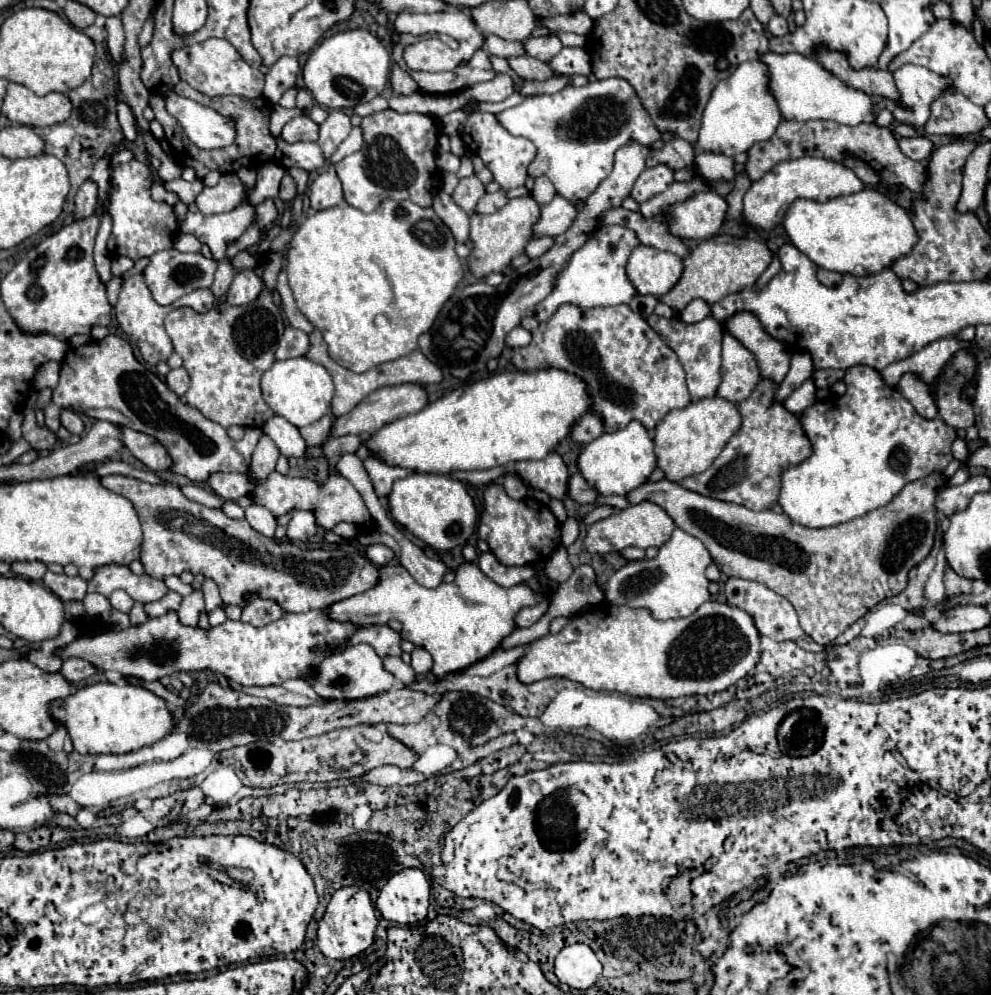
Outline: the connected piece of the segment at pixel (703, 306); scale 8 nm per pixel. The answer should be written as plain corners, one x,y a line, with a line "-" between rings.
696,299
696,301
692,301
692,303
680,313
680,317
682,317
682,321
686,321
686,323
696,323
696,321
706,319
710,313
712,313
712,311
710,311
710,305
708,305
706,301
702,301
702,299

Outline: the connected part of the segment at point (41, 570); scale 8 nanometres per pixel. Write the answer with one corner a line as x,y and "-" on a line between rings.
12,563
12,573
20,575
20,577
26,577
26,579
32,579
32,581
40,581
46,573
46,565
44,563

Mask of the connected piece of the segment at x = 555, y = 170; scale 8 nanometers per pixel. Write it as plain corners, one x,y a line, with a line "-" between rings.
610,77
610,79
602,79
594,83
590,81
584,87
568,85
554,95
526,97
524,103
498,113
498,119
512,135
526,137
536,145
538,153
536,153
536,159
528,167
528,175
532,177
546,175
554,183
556,193
568,201
586,199
598,187
598,183
610,175
610,169
614,165
614,153
620,147
628,145
630,141
652,147
656,141
662,139
660,129
654,125
646,107
638,99
634,87
626,79
620,79
620,77

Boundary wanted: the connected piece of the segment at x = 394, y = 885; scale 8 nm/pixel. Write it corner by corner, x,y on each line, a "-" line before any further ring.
402,869
382,887
376,909
388,921
414,925
426,919
430,899
430,881
420,869

